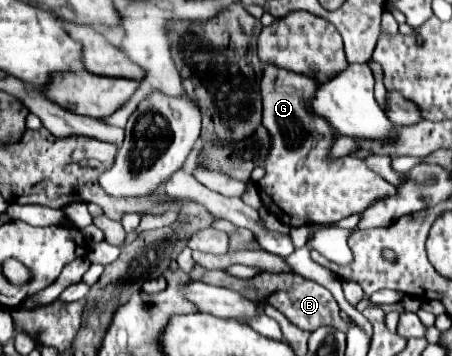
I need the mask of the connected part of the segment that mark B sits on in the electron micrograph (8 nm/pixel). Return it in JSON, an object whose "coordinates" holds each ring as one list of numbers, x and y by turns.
{"coordinates":[[195,266,195,270,191,272,191,278,201,280,205,284,213,284,213,286,225,286,233,292,255,292,259,302,277,308,279,312,283,312,289,318,291,324,295,324,297,328,307,330,307,332,315,332,321,326,331,326,331,328,345,332,345,326,347,326,339,316,340,308,335,302,333,294,325,286,321,286,313,280,307,280,303,276,291,274,291,272,263,272,263,274,257,274,255,278,243,280,243,278,231,276,225,270,207,270,203,266]]}

